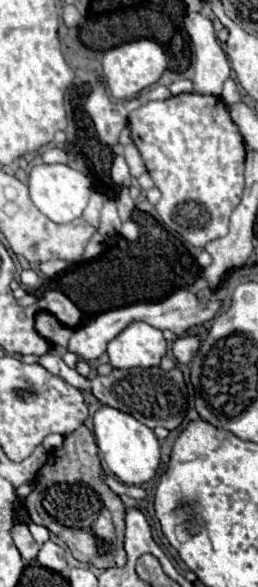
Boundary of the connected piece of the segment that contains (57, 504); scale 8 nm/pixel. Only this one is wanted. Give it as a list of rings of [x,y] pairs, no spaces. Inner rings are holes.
[[[79,425],[73,433],[65,435],[63,447],[51,453],[47,463],[39,469],[25,507],[31,521],[55,533],[77,561],[97,569],[123,567],[127,561],[123,549],[125,505],[103,481],[105,475],[95,437],[85,425]]]

